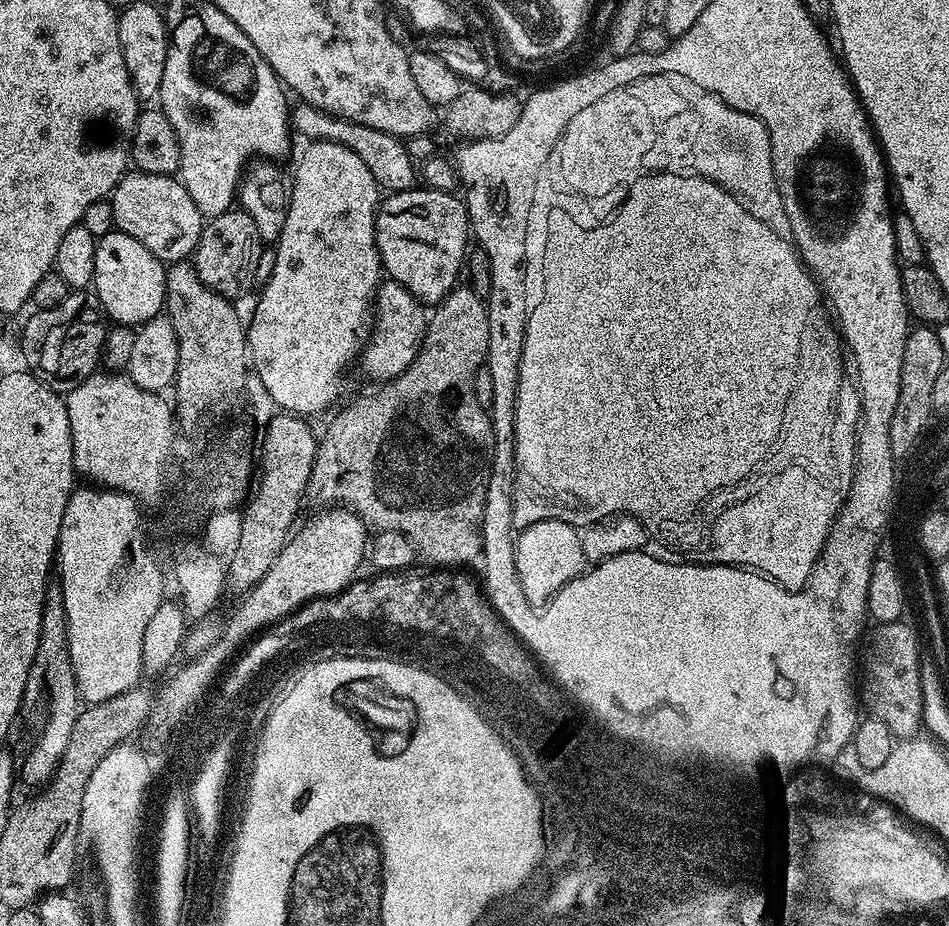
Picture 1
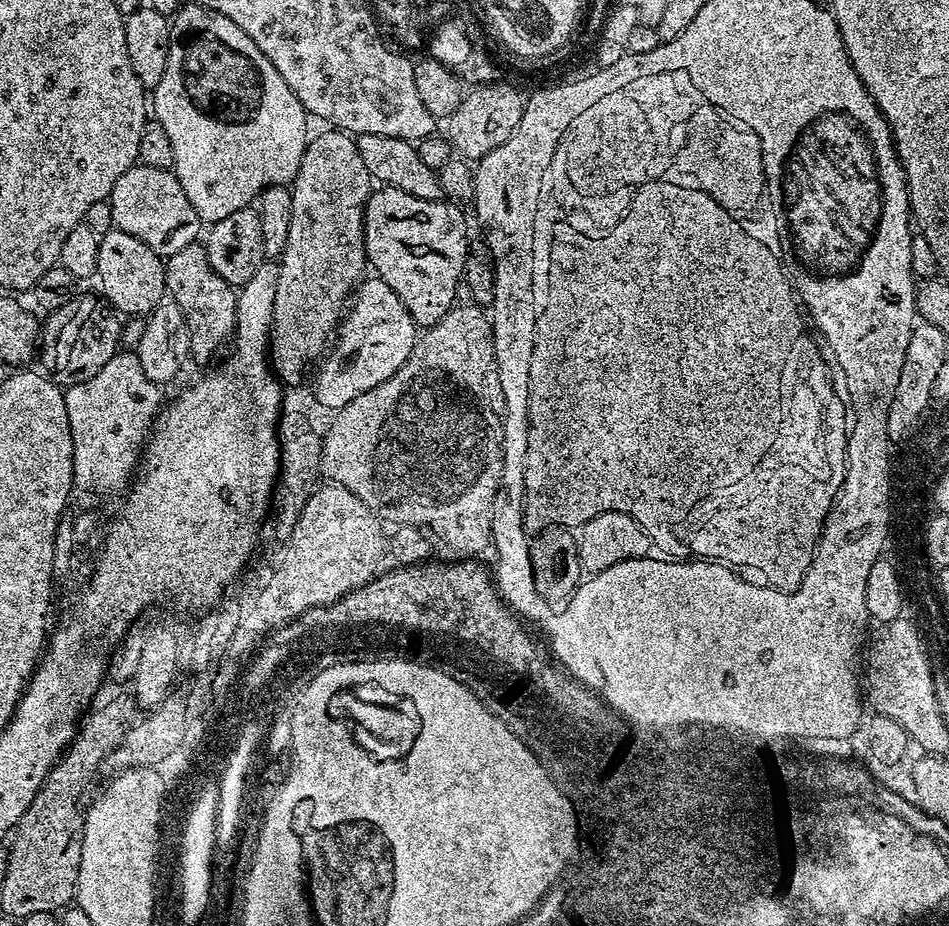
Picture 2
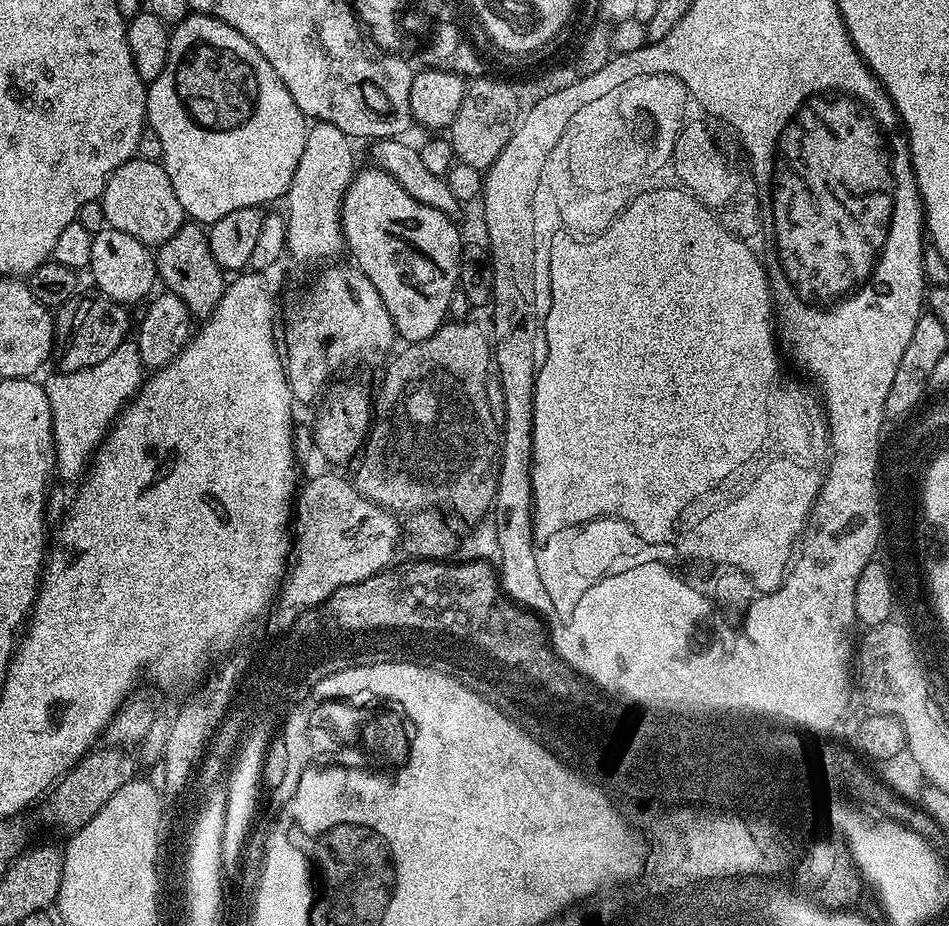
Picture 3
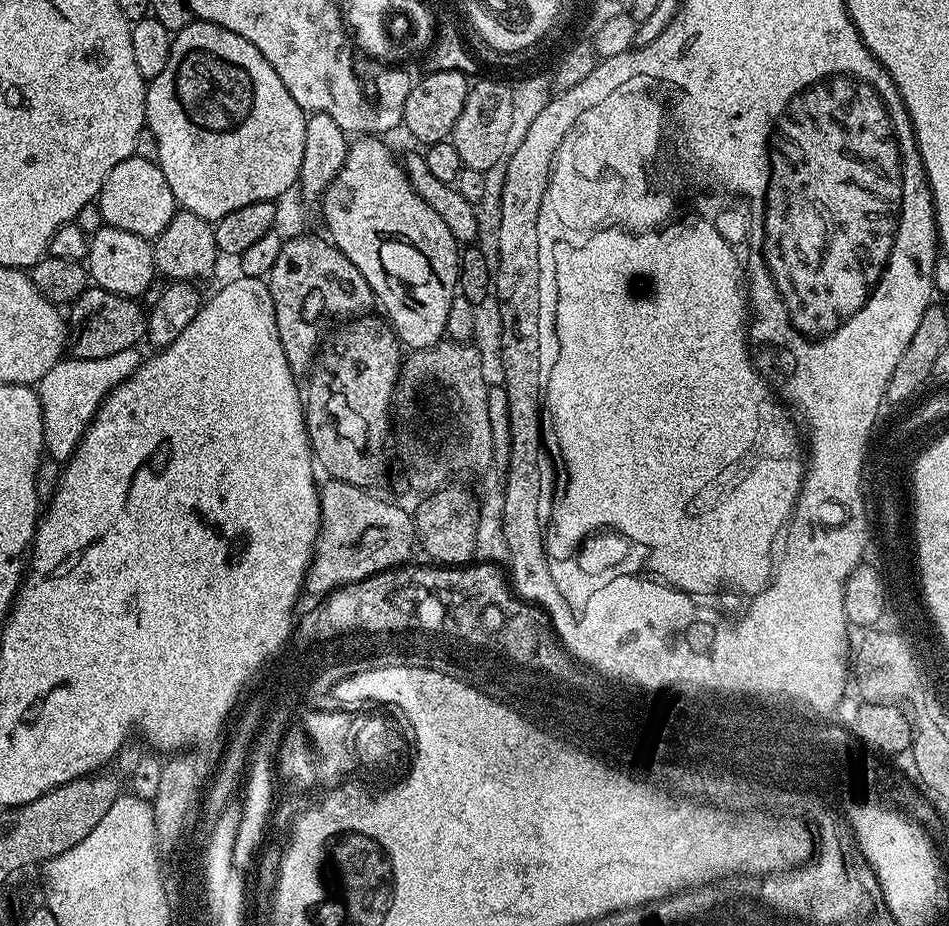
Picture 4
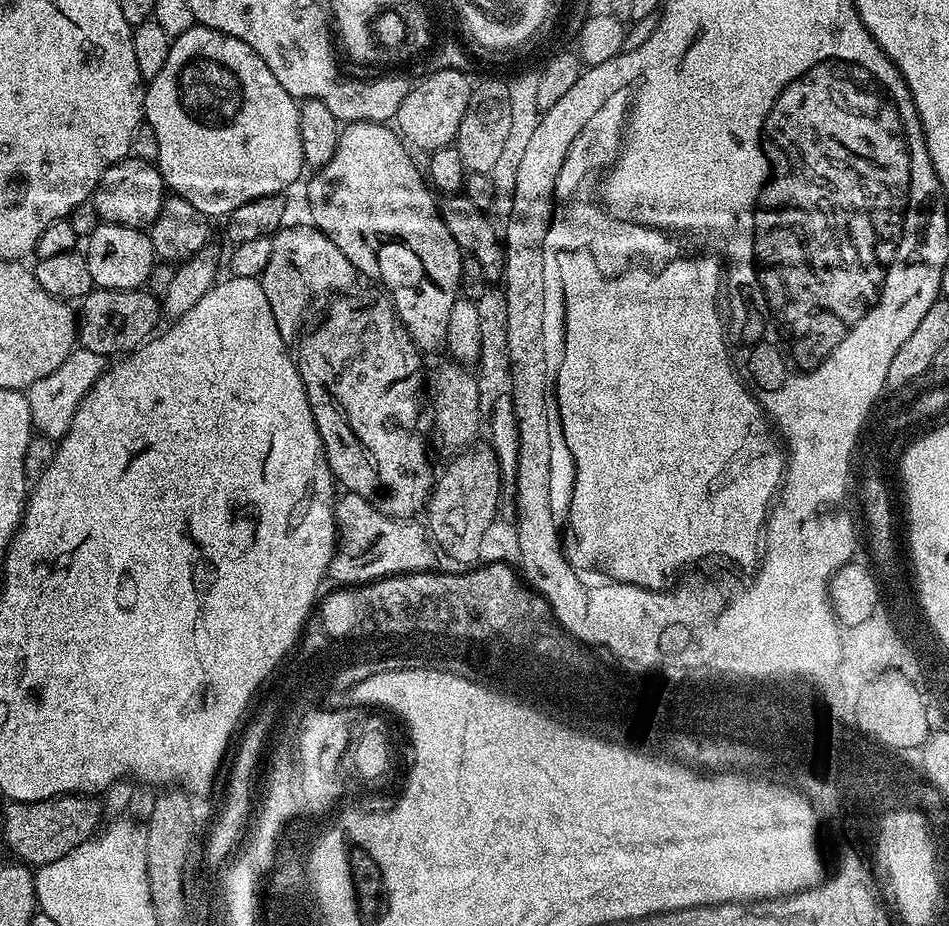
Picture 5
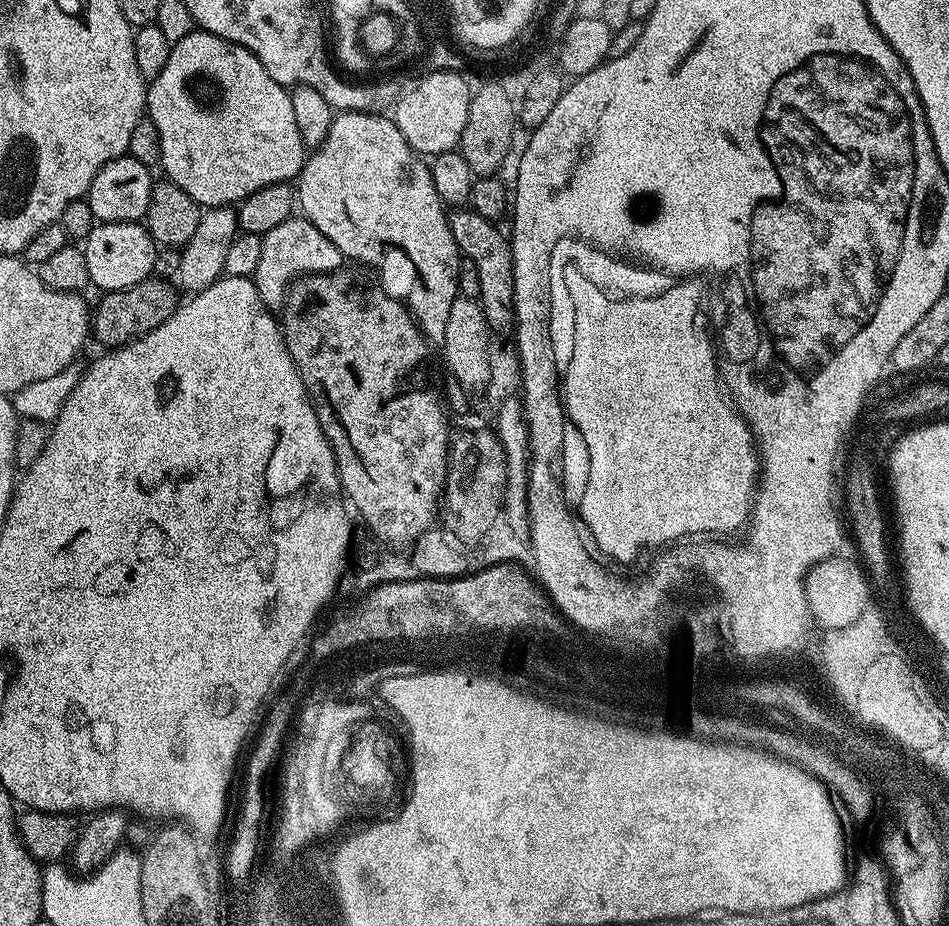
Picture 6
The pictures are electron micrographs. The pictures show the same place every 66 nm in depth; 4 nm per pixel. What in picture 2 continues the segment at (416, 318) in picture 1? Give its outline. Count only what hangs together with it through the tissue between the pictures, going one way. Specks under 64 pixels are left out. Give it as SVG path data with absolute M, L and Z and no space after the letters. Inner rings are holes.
M372 274L356 285L343 313L342 319L335 329L336 345L327 353L328 360L319 361L320 369L312 380L312 392L316 400L324 408L339 410L344 408L358 394L366 394L366 390L374 390L390 374L398 372L398 366L410 358L410 350L414 350L418 326L413 323L402 300L382 282L380 277Z

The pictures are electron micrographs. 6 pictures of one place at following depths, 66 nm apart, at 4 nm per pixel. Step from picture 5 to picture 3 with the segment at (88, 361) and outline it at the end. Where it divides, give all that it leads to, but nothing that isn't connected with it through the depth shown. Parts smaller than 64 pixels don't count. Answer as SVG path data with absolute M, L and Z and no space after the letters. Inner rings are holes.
M134 340L125 341L117 350L98 362L97 366L83 368L78 371L54 372L48 380L43 381L46 396L50 401L51 428L55 442L55 475L66 482L77 483L87 471L89 462L101 441L106 437L108 429L115 423L121 409L135 396L146 376L146 369L141 358L141 351Z

